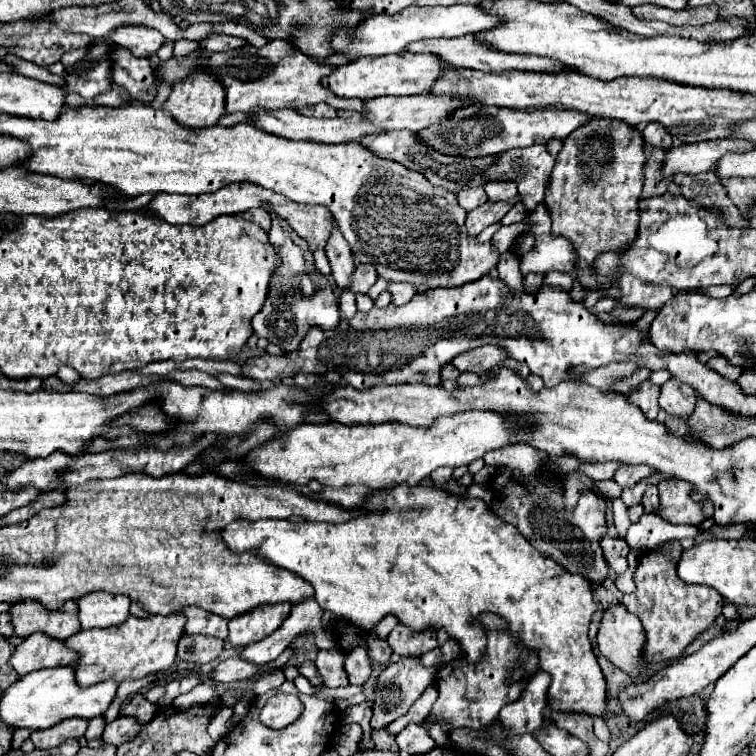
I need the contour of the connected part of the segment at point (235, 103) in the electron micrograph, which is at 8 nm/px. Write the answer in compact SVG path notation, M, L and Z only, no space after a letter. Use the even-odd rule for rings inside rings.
M271 40L263 48L253 48L245 46L237 52L217 52L211 54L207 50L195 50L187 60L177 62L171 58L159 68L159 74L163 76L161 82L175 84L181 78L185 78L189 72L205 68L207 72L213 72L221 80L227 92L227 102L225 108L227 112L249 112L253 108L305 108L305 106L315 106L319 102L325 102L337 110L353 110L353 112L363 112L363 100L349 100L349 98L339 98L335 96L329 88L321 84L325 76L329 76L335 68L327 64L319 64L317 60L305 56L301 50L291 46L285 40Z

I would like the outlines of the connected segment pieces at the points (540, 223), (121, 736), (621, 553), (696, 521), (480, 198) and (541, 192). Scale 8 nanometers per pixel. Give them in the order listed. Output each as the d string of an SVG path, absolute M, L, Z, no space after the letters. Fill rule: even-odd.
M541 204L529 218L535 222L521 234L521 272L565 272L575 270L575 252L567 238L551 236L551 218L545 204Z
M121 716L121 718L117 718L117 720L113 720L111 724L105 726L103 742L121 746L123 742L129 742L131 738L135 738L141 732L141 728L143 728L143 724L137 722L137 718Z
M605 534L601 536L601 548L603 548L603 556L607 560L607 564L615 570L615 572L625 572L628 567L627 554L629 554L629 546L625 540L619 540L613 534Z
M671 478L671 480L661 480L657 484L659 488L659 510L657 514L671 522L671 524L693 524L699 526L703 520L713 516L713 504L707 502L697 502L693 494L693 486L685 480Z
M477 186L477 188L463 188L463 192L457 194L457 200L469 212L469 210L487 202L488 196L483 186Z
M533 144L529 148L515 148L497 156L497 164L489 168L489 180L515 180L519 186L521 202L527 200L527 210L533 212L545 196L549 184L549 174L553 170L553 158L543 144ZM539 198L539 204L529 204Z

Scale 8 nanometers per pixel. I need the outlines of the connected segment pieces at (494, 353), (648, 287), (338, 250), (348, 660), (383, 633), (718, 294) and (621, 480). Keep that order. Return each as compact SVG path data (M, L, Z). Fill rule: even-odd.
M481 346L481 348L475 348L475 350L469 350L469 352L455 356L451 360L451 364L459 372L475 372L475 374L483 376L489 368L497 366L505 358L507 356L501 356L501 350L497 350L493 346Z
M627 272L619 278L619 284L623 292L621 302L629 306L639 306L645 310L659 310L665 306L669 298L673 298L673 290L669 290L669 286L647 284Z
M337 226L333 228L333 236L329 238L325 252L331 264L331 276L335 286L347 290L351 286L351 274L355 270L355 262L353 262L353 254L349 252L349 244L345 244L341 232L337 232Z
M359 644L353 650L349 650L345 654L345 670L349 674L349 682L351 684L365 684L367 678L371 676L371 658L369 658L369 648L367 644Z
M387 616L385 620L381 620L381 622L377 624L377 630L373 630L371 634L373 634L373 636L377 634L377 636L379 636L381 640L387 640L387 636L389 636L389 632L391 632L391 630L393 630L395 626L397 626L397 622L395 622L395 620L391 618L391 616Z
M709 286L705 290L697 290L699 294L707 294L707 296L713 296L713 298L725 298L729 294L733 294L735 286Z
M621 466L613 480L617 480L617 484L621 488L629 488L629 486L635 486L637 482L641 482L643 478L649 478L649 476L653 476L653 470L647 466Z

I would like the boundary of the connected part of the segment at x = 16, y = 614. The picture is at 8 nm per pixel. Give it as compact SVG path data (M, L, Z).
M23 600L13 604L9 614L11 614L15 634L23 638L35 632L43 632L47 636L53 634L53 638L57 640L67 640L69 636L81 630L75 600L65 602L59 610L45 610L35 600Z

